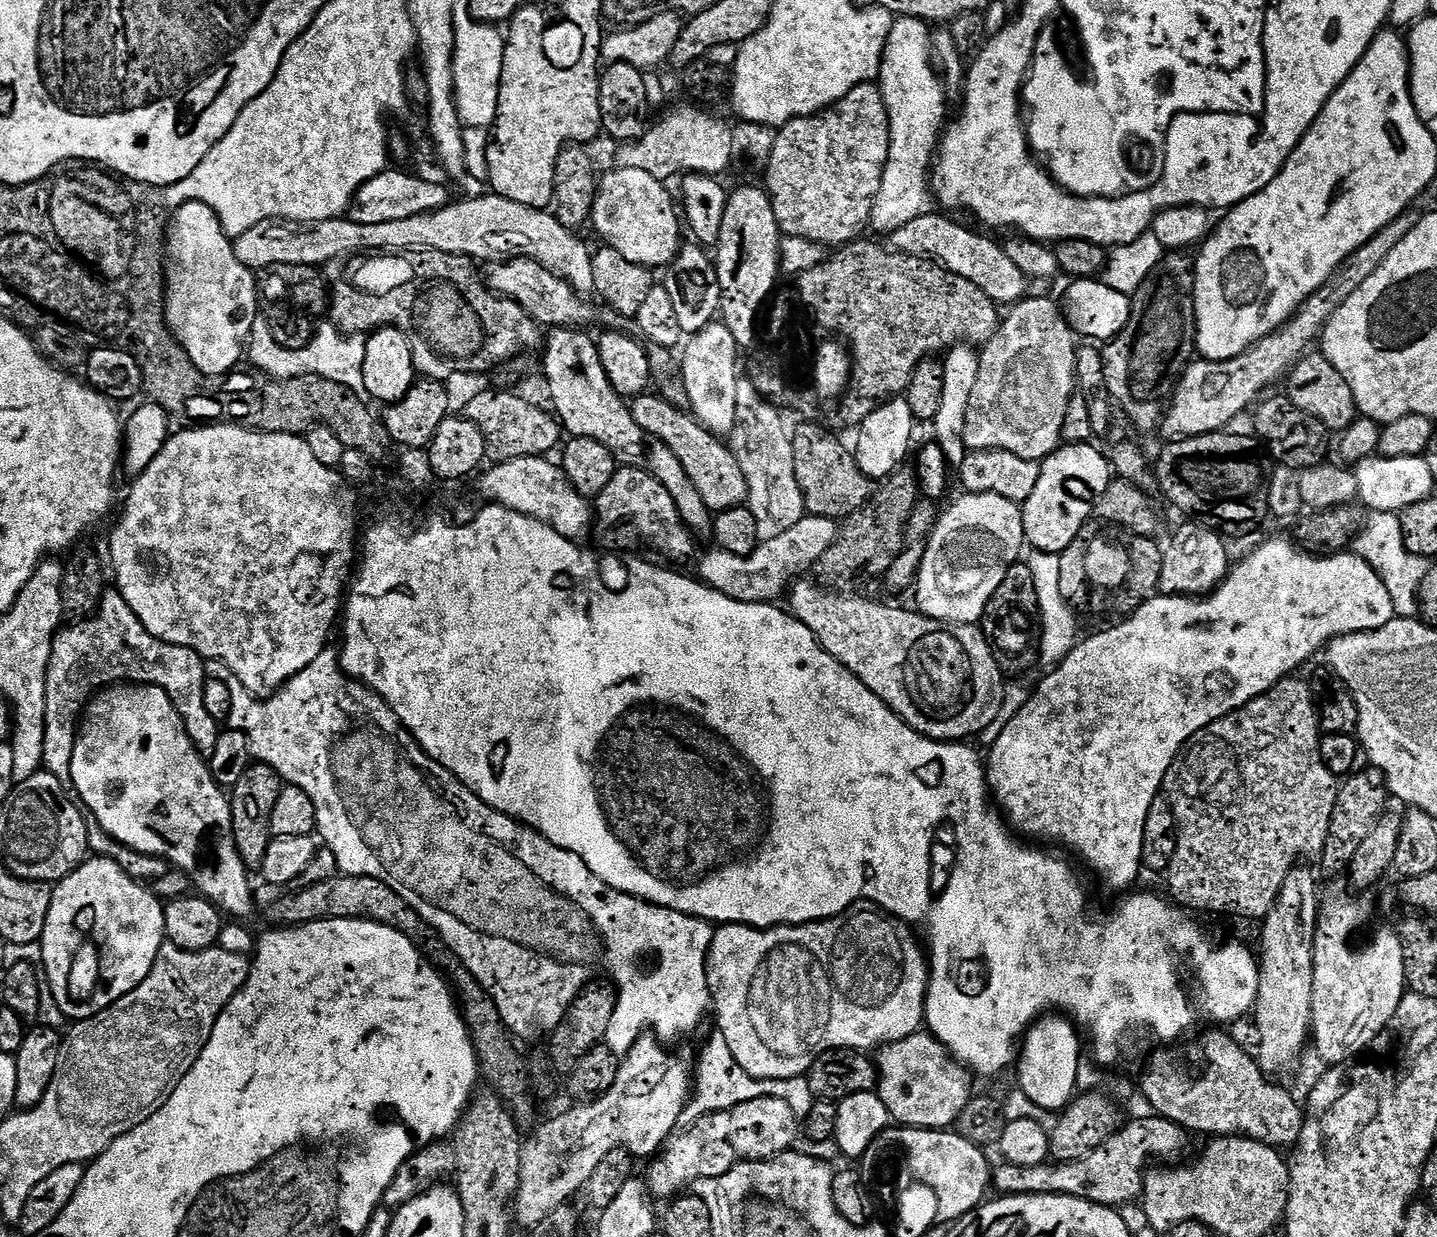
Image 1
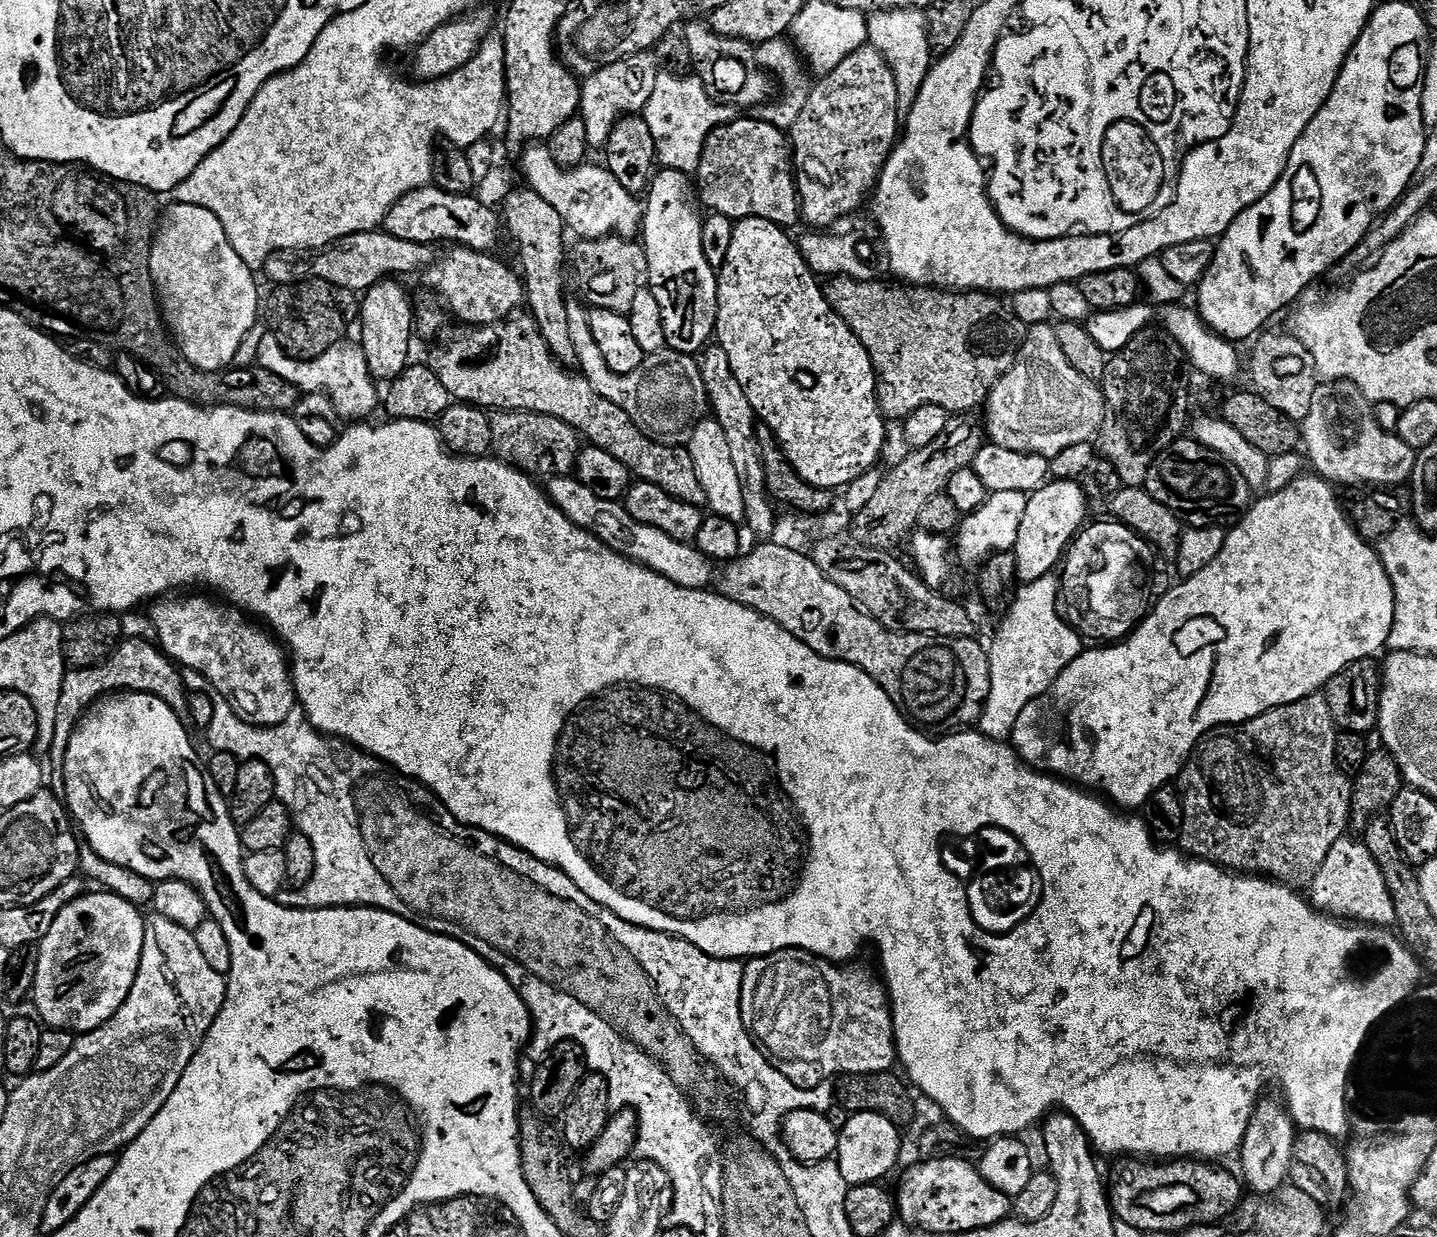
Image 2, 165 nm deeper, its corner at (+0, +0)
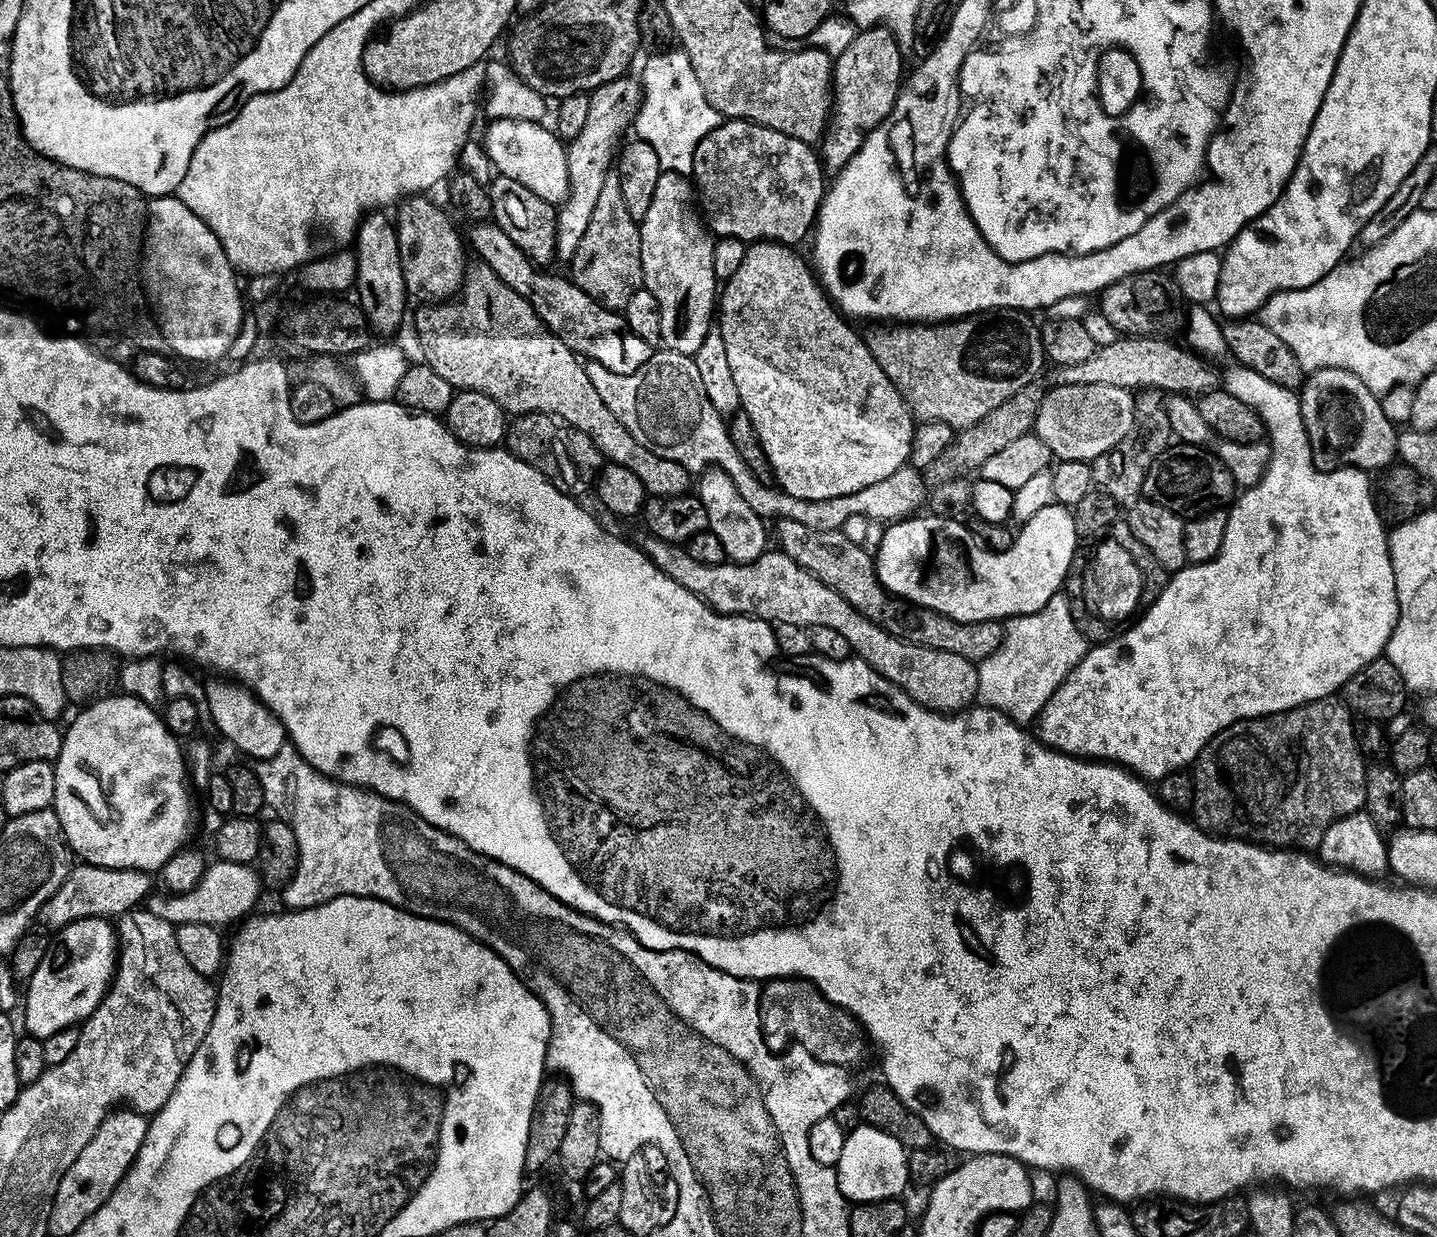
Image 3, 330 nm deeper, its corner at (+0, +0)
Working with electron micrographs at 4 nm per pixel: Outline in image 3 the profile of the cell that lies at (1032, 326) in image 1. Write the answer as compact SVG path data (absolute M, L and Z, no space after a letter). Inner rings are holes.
M1069 384L1047 397L1036 419L1035 435L1050 446L1057 461L1091 462L1115 452L1136 426L1138 405L1131 391L1110 386Z

